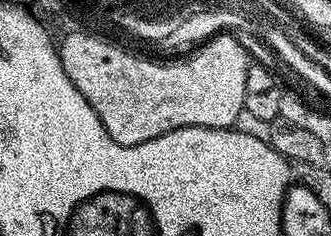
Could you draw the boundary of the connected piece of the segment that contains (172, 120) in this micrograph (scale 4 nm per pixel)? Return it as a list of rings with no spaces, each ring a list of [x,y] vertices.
[[[70,30],[60,37],[59,55],[67,78],[87,98],[107,134],[123,146],[191,126],[233,128],[245,112],[243,89],[251,58],[232,34],[218,34],[180,58],[144,60],[101,36]]]

